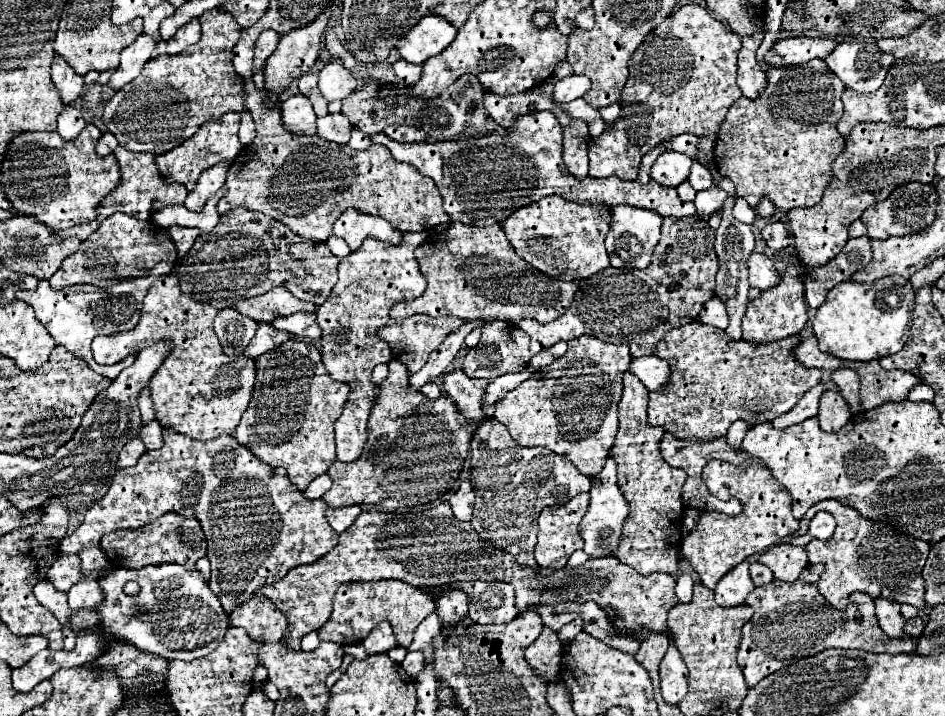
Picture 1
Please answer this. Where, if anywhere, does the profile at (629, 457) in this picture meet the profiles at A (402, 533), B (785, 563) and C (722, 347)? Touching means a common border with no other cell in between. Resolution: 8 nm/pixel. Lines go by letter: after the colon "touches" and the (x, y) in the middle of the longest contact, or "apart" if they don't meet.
A: touches (637, 571)
B: apart
C: touches (647, 417)

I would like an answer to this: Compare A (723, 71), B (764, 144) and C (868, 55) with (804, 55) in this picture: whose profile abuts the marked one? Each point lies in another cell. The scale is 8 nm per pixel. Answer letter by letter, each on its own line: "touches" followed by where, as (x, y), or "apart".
A: apart
B: touches (795, 64)
C: touches (830, 52)

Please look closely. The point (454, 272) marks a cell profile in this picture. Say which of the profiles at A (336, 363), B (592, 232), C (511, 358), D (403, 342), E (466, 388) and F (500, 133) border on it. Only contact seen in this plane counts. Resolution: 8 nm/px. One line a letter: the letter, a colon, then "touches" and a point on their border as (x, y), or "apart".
A: touches (421, 274)
B: touches (531, 264)
C: touches (502, 320)
D: touches (429, 316)
E: apart
F: touches (474, 224)

